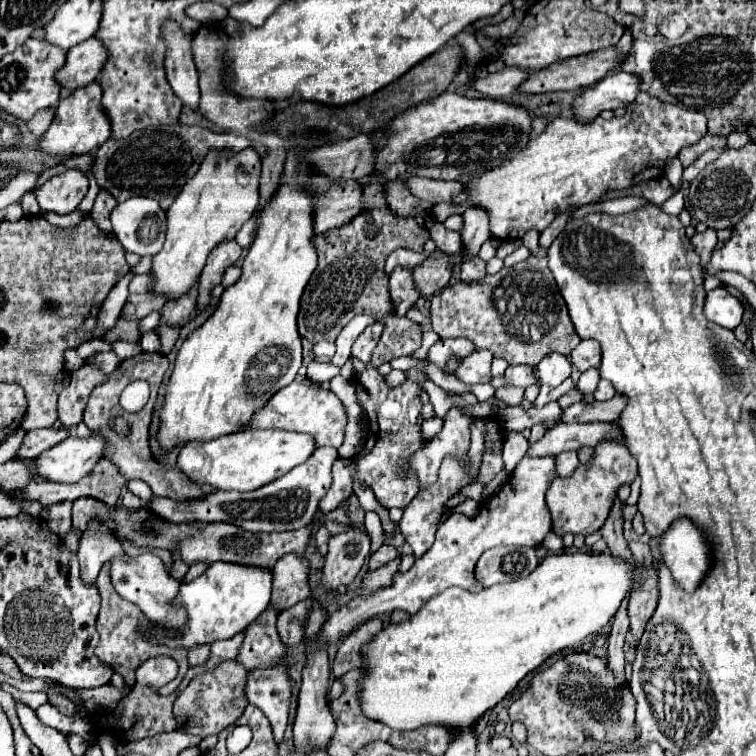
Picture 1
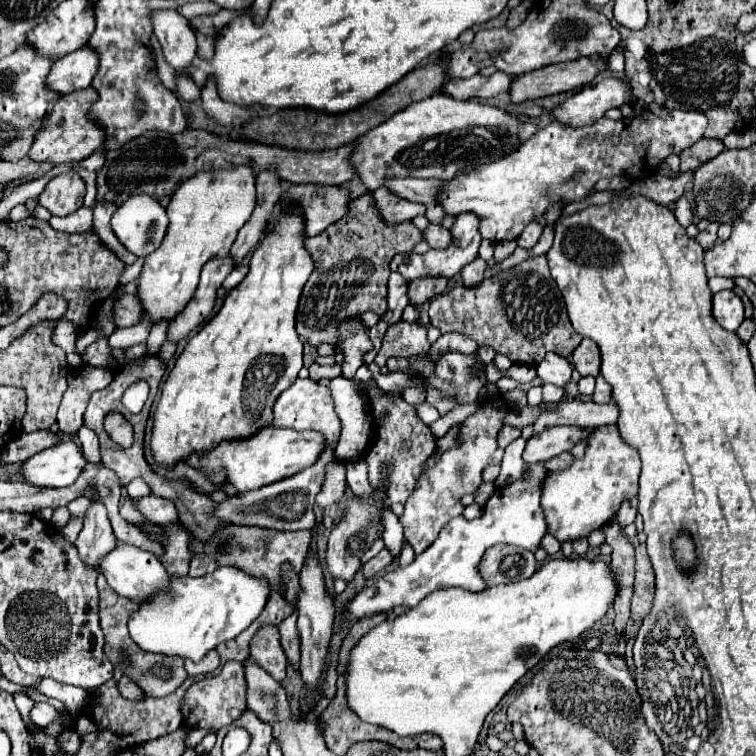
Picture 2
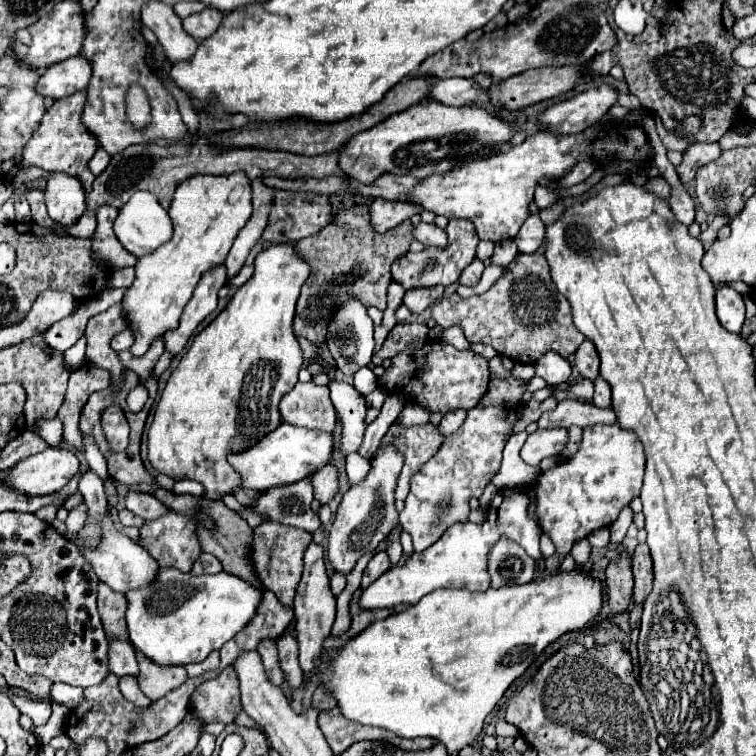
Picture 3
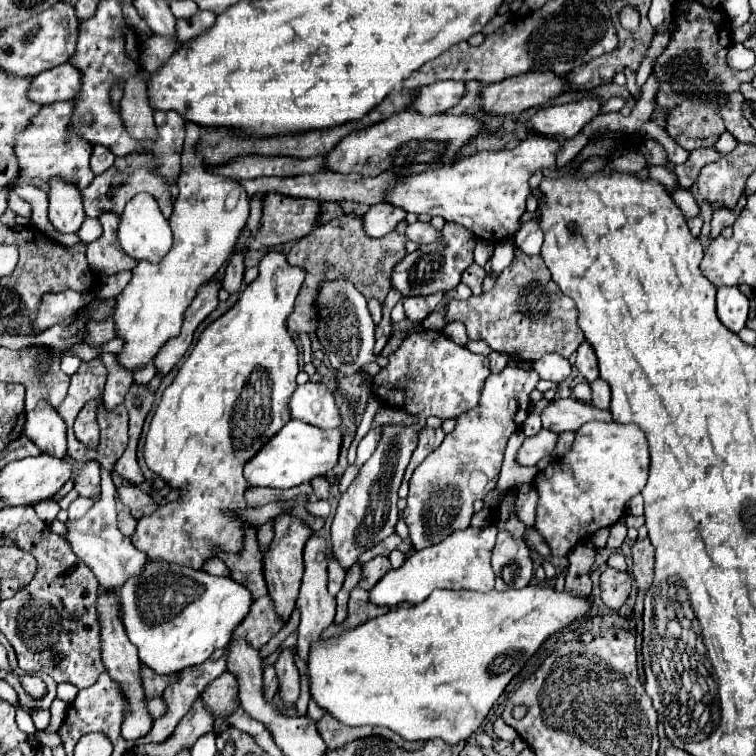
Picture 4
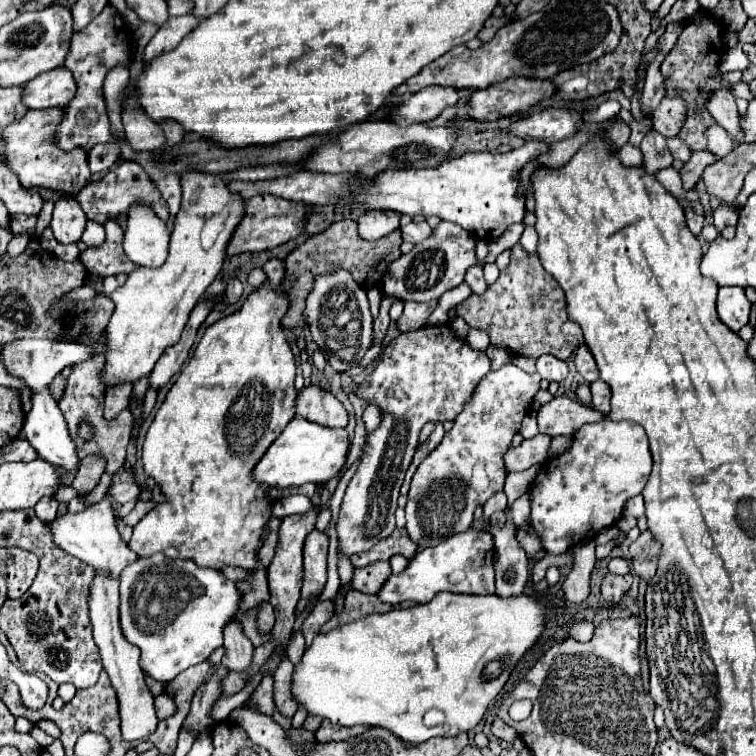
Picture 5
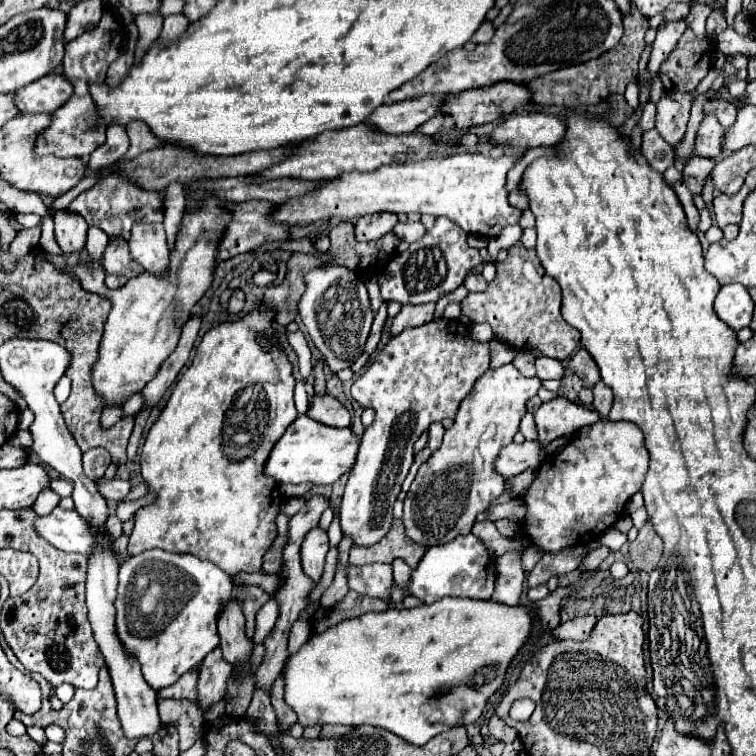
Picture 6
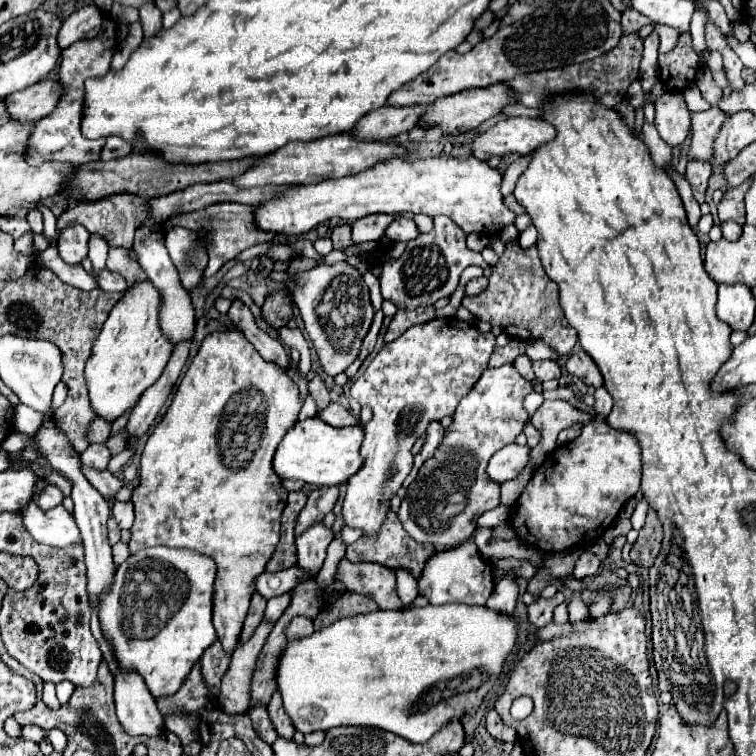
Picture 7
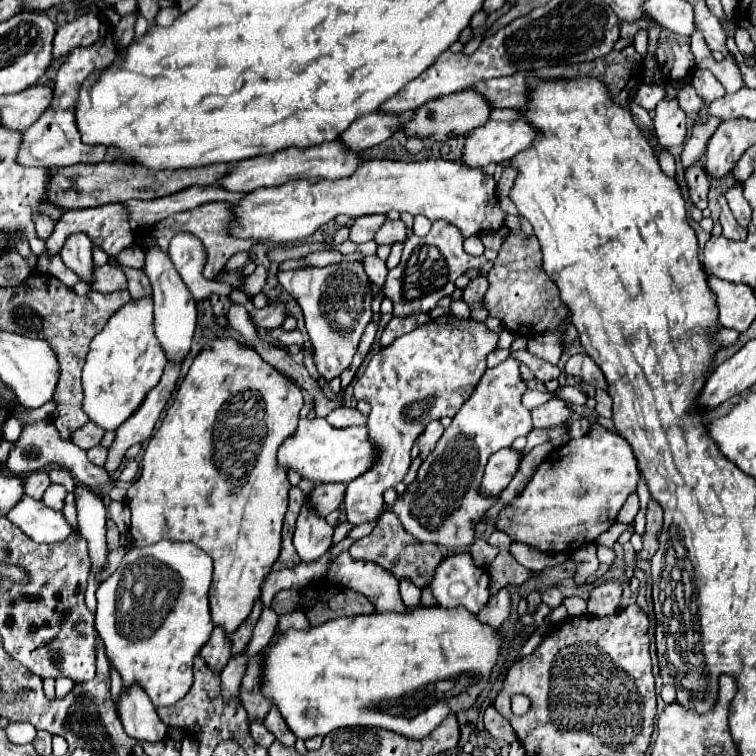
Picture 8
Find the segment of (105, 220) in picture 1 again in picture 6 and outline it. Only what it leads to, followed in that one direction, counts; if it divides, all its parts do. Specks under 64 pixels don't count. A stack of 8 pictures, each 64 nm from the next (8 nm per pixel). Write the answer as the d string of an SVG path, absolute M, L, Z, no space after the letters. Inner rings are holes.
M110 238L104 254L102 254L102 268L106 274L122 274L126 278L138 276L142 272L142 266L138 266L128 252L128 242L122 242L122 238Z

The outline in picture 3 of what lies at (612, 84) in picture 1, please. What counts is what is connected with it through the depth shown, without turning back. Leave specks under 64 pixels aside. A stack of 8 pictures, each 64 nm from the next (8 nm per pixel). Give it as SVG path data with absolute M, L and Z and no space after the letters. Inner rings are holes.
M600 84L598 88L588 88L574 98L546 108L538 120L558 134L576 134L594 126L618 102L618 96L612 84Z

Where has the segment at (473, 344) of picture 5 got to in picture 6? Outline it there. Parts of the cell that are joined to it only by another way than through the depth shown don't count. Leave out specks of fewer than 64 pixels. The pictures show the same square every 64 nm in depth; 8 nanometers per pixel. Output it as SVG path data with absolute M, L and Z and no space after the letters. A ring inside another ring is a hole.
M474 324L470 326L470 338L474 338L476 342L490 342L494 338L490 326L486 324Z

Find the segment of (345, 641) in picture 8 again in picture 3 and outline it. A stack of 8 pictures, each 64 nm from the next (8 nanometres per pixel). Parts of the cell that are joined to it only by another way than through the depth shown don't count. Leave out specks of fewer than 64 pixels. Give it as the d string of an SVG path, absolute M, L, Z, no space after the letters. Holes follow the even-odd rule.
M582 568L568 572L546 570L544 576L528 584L488 588L486 592L440 588L426 594L416 606L368 626L338 650L330 668L328 662L320 660L318 672L322 682L330 682L328 690L336 696L346 718L366 726L386 728L400 738L432 736L448 748L448 754L454 754L474 744L482 732L484 718L538 654L560 636L578 632L592 622L602 610L602 602L604 582Z

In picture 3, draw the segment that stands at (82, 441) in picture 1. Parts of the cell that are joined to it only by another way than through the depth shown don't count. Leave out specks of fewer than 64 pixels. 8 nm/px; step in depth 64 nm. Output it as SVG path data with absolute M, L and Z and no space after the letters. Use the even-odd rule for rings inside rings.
M60 446L24 458L12 470L6 482L18 492L30 496L52 494L64 488L80 470L80 460L74 450Z

